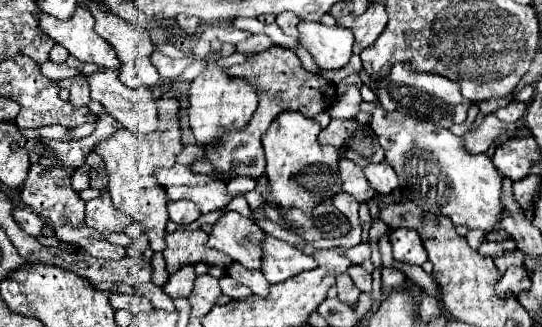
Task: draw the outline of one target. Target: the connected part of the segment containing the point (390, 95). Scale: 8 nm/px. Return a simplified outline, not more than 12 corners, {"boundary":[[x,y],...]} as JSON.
{"boundary":[[393,64],[371,74],[379,104],[431,120],[463,124],[469,100],[459,84]]}

